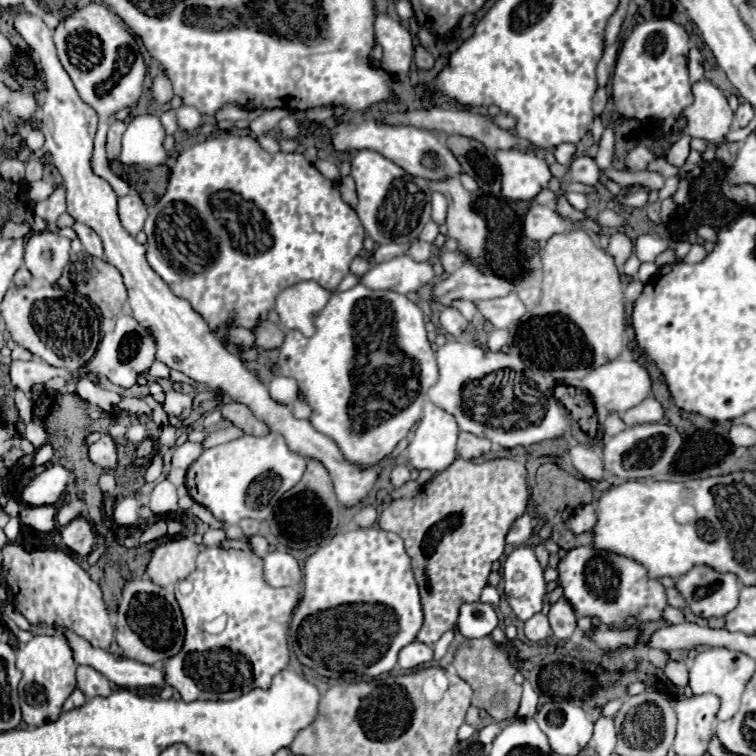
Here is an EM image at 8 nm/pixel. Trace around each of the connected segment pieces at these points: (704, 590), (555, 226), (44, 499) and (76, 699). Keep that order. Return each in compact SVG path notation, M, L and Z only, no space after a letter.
M708 565L692 567L676 579L676 589L698 617L724 617L738 605L740 583L732 573L718 573Z
M538 203L530 205L530 209L524 215L524 223L522 223L522 233L528 239L538 241L538 243L544 243L552 235L564 233L568 229L572 229L572 223L562 219L554 211L554 207L550 207L550 205L538 205Z
M52 465L28 483L28 487L22 491L22 501L34 507L54 505L66 493L68 483L70 473L60 465Z
M76 689L76 691L66 699L66 703L64 703L64 711L76 709L76 707L80 707L80 705L84 705L84 703L86 703L86 695L84 695L80 689Z

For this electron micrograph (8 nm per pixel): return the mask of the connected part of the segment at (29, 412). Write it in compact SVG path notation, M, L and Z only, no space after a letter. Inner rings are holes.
M14 391L14 401L18 410L19 417L24 423L29 423L32 420L34 403L28 395L22 391Z

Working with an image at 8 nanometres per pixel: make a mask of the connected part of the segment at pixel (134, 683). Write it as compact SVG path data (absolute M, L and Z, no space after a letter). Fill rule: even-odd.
M62 629L70 649L74 651L74 661L78 665L88 665L100 671L108 681L124 689L140 689L152 685L164 685L162 669L158 665L146 665L134 659L116 657L114 653L94 647L74 631Z

